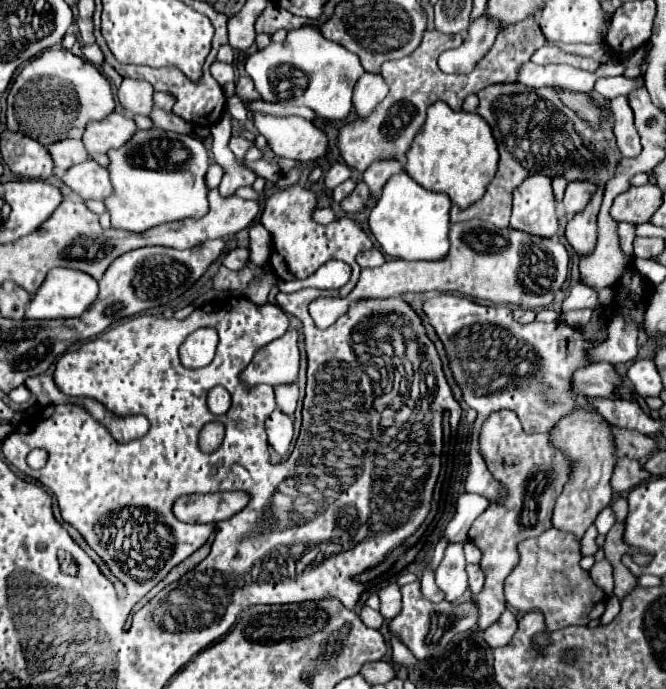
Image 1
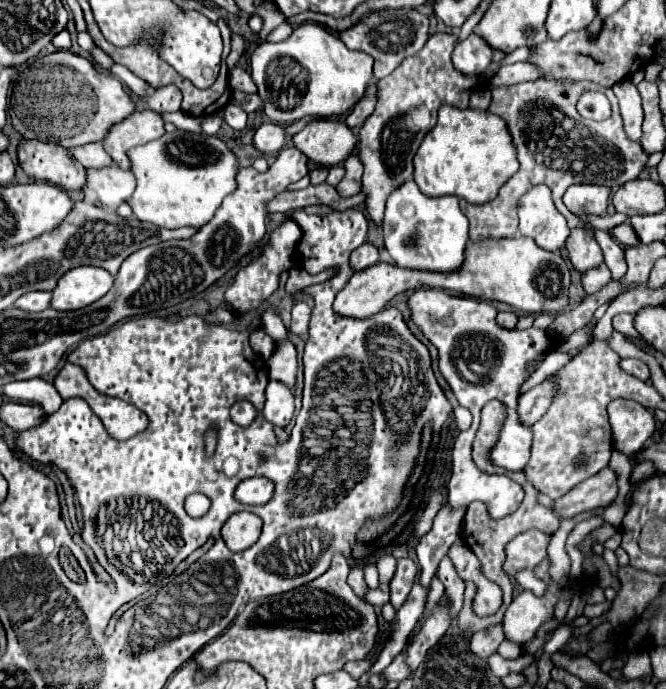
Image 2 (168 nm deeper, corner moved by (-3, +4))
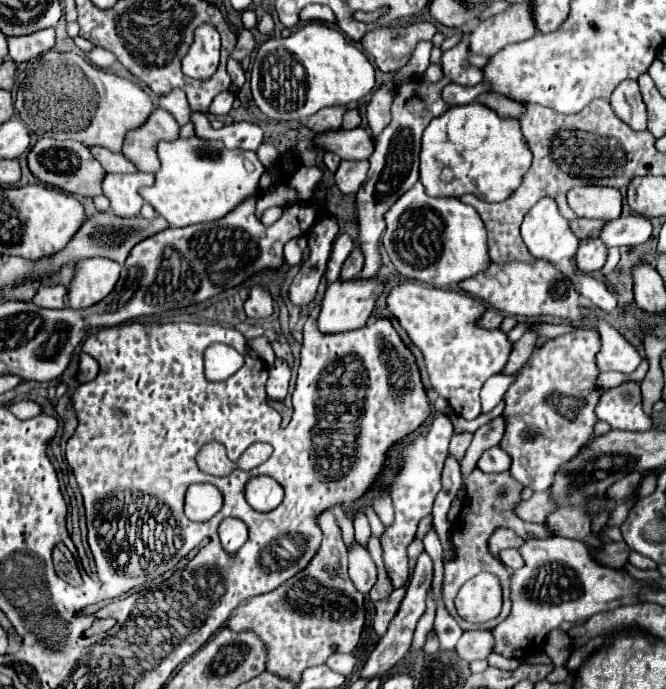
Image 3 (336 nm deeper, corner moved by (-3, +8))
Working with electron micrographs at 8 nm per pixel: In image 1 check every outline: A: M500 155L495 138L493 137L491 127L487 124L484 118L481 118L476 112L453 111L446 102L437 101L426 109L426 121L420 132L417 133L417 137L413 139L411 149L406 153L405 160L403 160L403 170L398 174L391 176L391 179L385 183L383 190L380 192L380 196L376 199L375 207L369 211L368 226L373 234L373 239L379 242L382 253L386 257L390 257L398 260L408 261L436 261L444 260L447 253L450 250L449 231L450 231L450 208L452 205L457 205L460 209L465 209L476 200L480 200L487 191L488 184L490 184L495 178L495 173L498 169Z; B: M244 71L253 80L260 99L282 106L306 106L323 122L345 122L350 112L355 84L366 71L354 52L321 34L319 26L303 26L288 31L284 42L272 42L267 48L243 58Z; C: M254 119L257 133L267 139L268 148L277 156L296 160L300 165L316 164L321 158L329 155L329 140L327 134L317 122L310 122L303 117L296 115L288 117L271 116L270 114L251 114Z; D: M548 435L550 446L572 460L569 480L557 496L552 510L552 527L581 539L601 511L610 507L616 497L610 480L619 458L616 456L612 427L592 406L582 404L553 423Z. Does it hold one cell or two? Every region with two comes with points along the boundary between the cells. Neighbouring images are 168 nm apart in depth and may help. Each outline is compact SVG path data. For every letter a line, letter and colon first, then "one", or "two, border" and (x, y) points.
A: two, border (403, 170), (424, 189), (443, 192), (452, 204)
B: one
C: one
D: one

